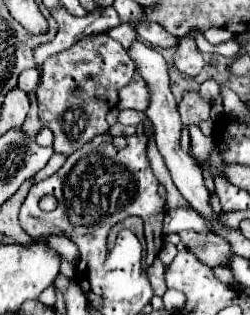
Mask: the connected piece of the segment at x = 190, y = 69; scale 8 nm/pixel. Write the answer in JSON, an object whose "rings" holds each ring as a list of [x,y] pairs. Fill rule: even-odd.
{"rings":[[[195,28],[187,36],[183,36],[181,44],[175,50],[175,66],[191,78],[195,78],[203,70],[203,64],[205,64],[199,48],[195,46],[195,34],[201,34],[201,30]]]}

